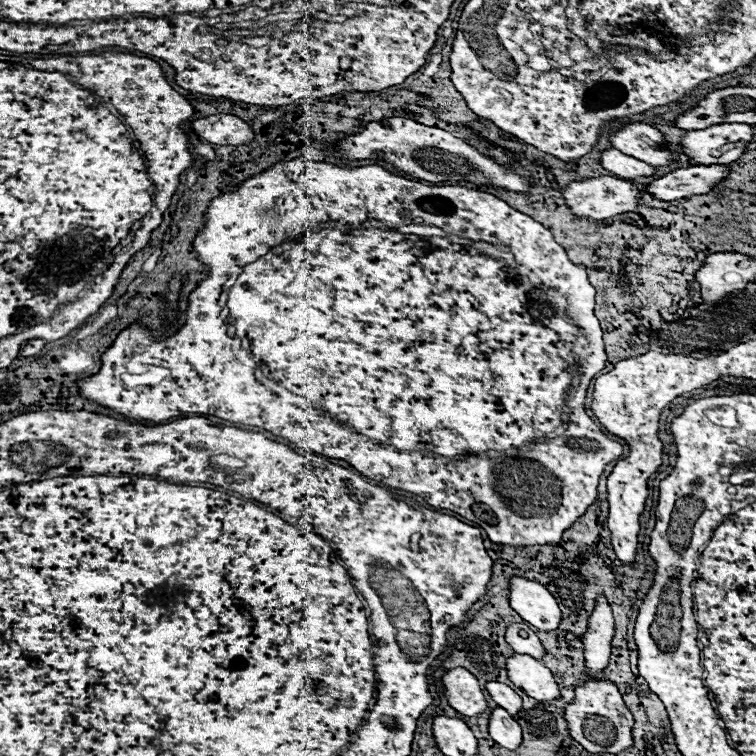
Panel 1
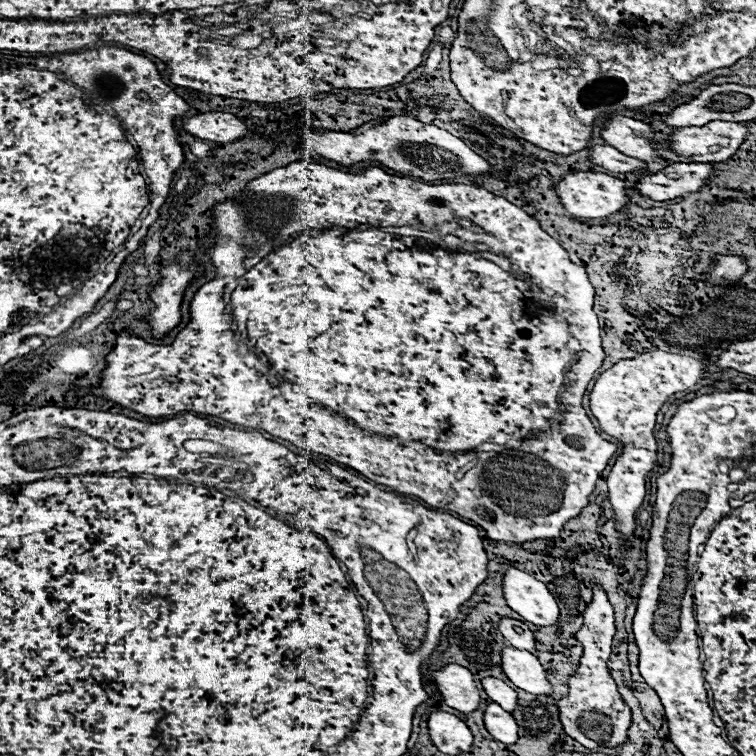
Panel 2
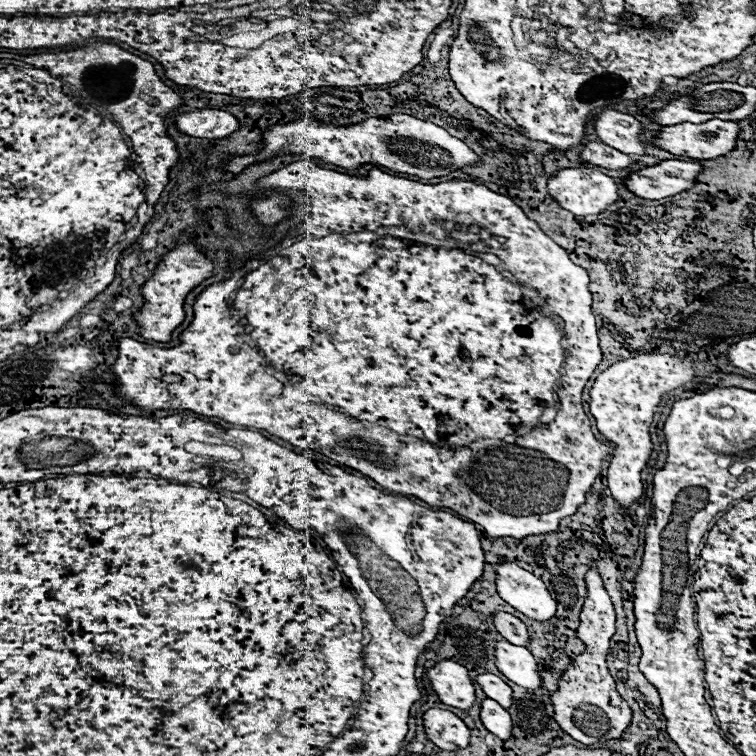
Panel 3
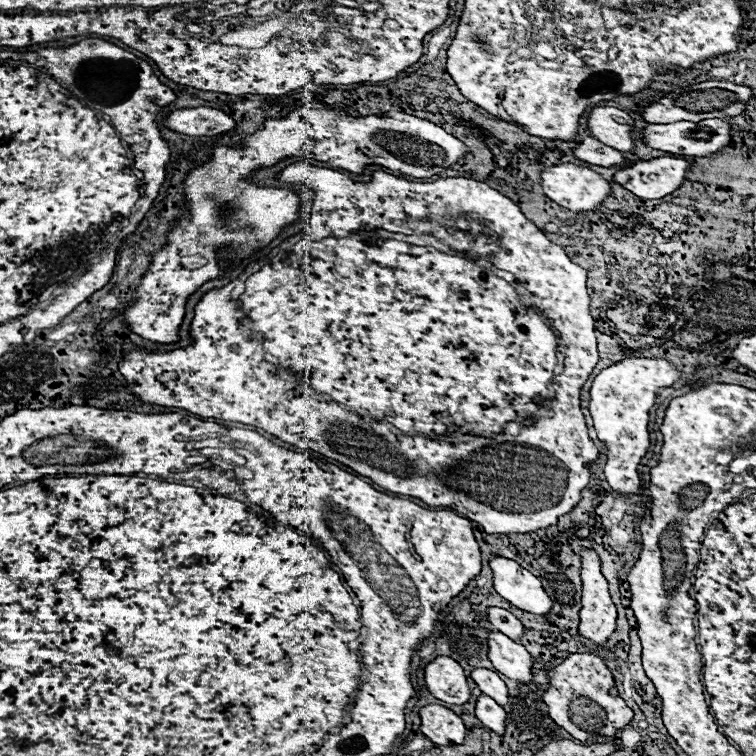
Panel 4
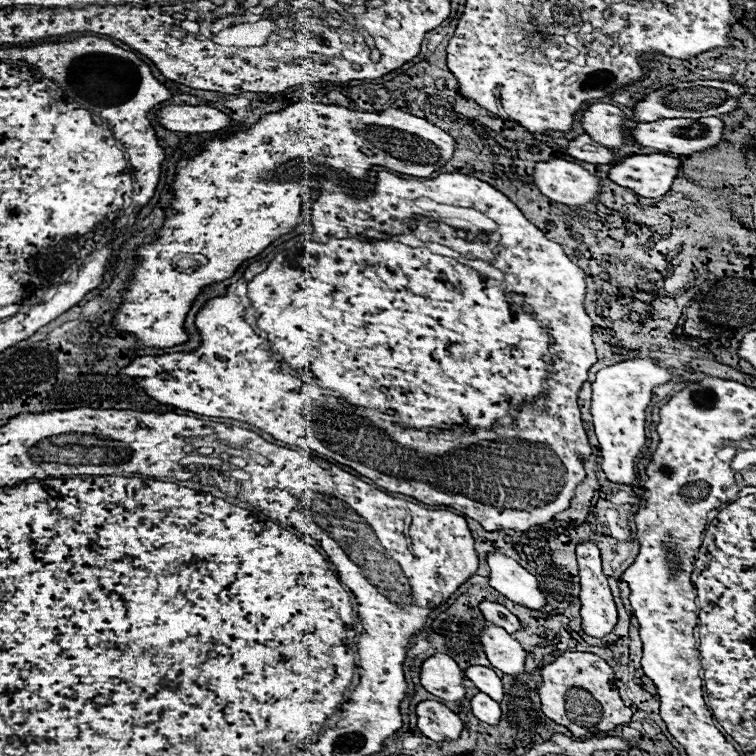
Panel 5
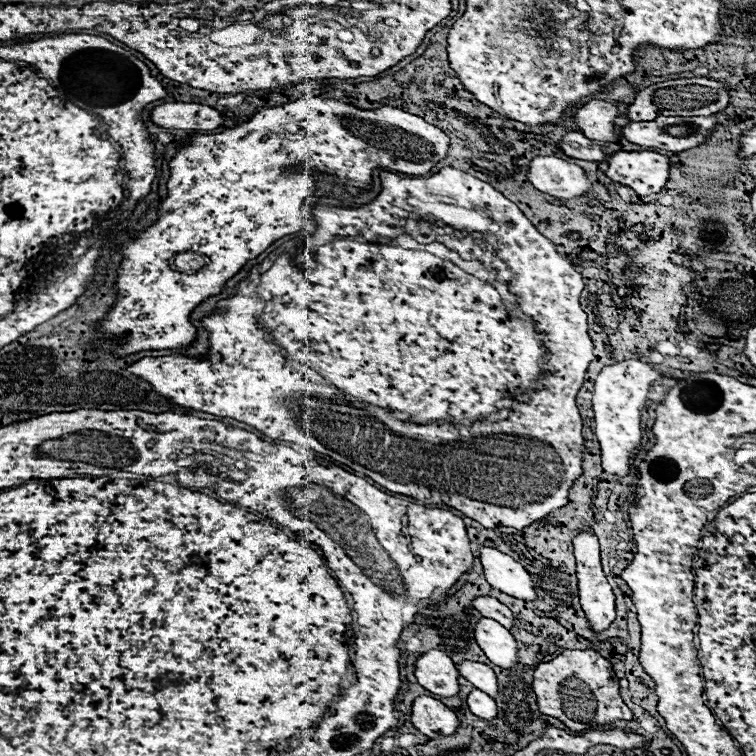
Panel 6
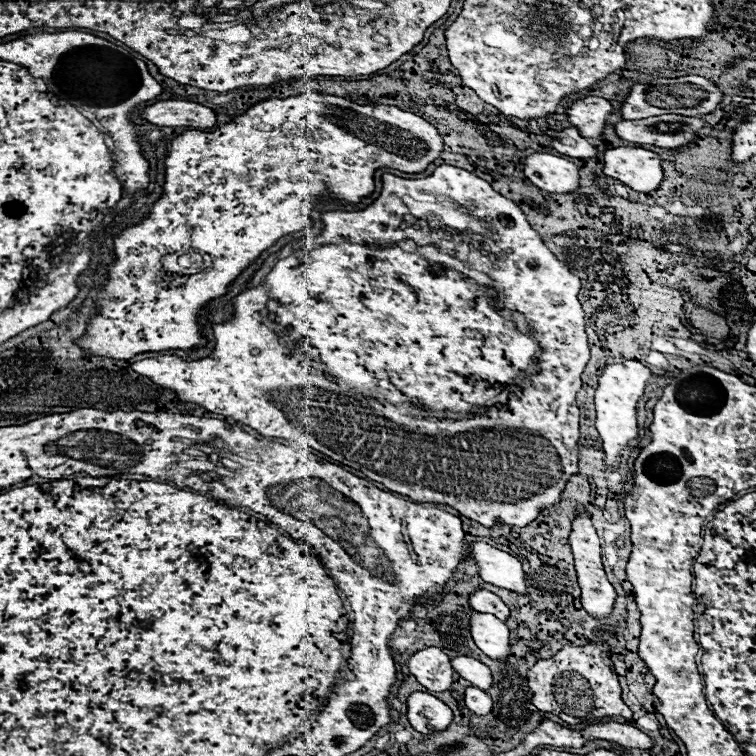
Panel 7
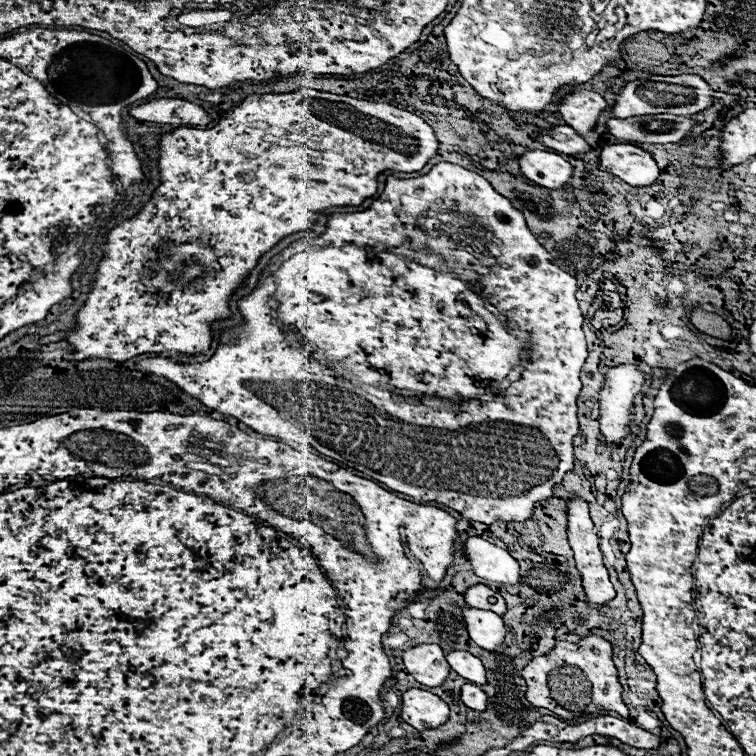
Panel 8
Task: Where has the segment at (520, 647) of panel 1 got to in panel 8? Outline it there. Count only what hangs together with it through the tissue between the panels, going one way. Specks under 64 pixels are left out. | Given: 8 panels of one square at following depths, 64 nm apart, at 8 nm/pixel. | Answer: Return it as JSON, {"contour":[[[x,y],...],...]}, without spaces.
{"contour":[[[474,584],[470,586],[466,592],[464,592],[464,600],[468,606],[472,608],[484,608],[484,610],[492,610],[496,614],[504,614],[506,612],[506,604],[504,604],[504,598],[490,590],[488,586],[484,584]]]}

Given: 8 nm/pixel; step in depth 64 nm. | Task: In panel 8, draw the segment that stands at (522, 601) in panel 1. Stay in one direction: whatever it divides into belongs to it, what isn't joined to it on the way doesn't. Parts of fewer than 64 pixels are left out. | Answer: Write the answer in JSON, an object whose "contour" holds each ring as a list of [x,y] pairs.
{"contour":[[[470,536],[462,546],[462,554],[472,564],[476,576],[500,584],[518,584],[518,562],[506,550],[486,542],[484,538]]]}

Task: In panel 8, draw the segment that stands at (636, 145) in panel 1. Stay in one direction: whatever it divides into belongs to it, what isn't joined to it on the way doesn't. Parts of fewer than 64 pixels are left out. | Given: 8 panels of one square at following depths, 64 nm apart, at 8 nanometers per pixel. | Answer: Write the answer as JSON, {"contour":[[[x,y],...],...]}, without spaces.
{"contour":[[[574,88],[570,94],[562,96],[558,104],[558,112],[566,120],[566,124],[580,134],[590,132],[596,126],[600,112],[606,108],[608,104],[598,92],[582,88]]]}

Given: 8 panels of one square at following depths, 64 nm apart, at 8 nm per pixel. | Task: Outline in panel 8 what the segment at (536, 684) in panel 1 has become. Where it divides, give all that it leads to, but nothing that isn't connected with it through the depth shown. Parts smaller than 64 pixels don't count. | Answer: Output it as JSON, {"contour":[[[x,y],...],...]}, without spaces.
{"contour":[[[464,608],[462,610],[466,628],[470,638],[484,650],[494,652],[506,634],[506,626],[498,614],[492,610],[480,610],[480,608]]]}

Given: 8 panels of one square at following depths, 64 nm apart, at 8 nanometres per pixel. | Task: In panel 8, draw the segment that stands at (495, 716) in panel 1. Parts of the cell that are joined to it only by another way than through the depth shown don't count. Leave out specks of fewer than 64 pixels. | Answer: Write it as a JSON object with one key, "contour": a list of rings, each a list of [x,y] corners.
{"contour":[[[470,682],[464,684],[462,692],[460,692],[460,698],[472,710],[478,710],[478,712],[486,710],[486,694],[476,684],[470,684]]]}

